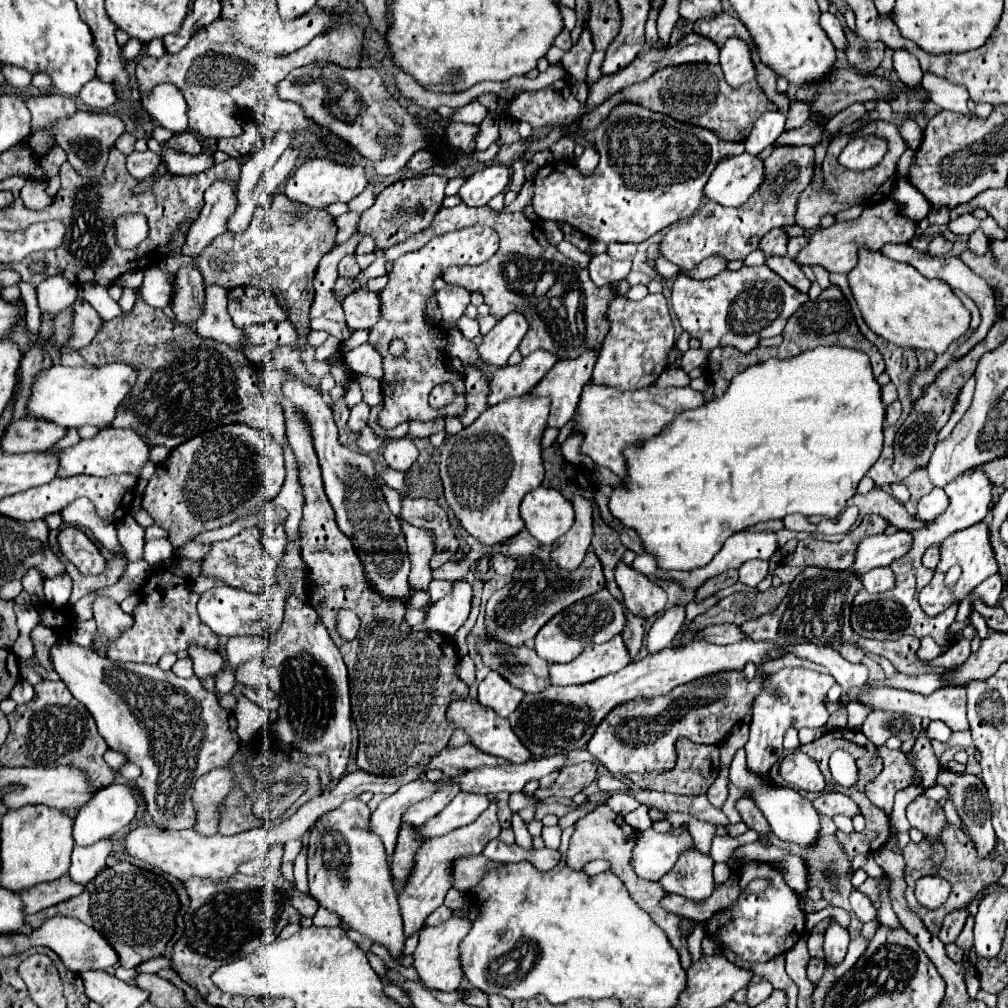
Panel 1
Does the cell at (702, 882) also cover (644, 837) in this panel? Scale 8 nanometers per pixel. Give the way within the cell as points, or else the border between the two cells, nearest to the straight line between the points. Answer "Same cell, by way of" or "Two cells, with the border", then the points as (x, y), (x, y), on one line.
Two cells, with the border (658, 882), (674, 867), (680, 853), (683, 853), (686, 849), (695, 848)

